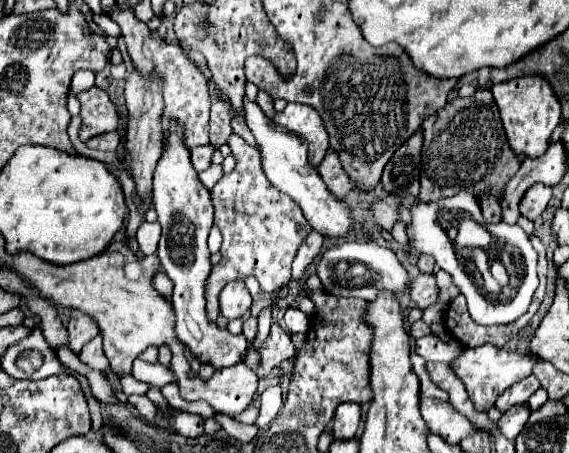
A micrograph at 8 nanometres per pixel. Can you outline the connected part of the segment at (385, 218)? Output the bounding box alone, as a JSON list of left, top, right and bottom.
[369,195,399,231]

